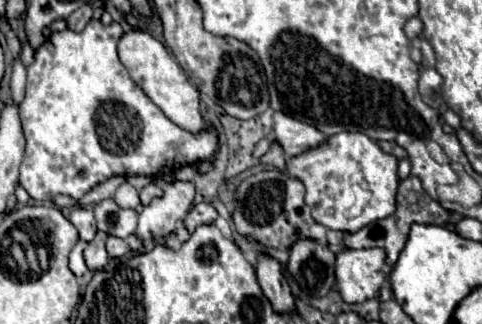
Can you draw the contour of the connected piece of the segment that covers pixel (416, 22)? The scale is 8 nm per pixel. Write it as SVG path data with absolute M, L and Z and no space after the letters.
M417 16L411 18L411 20L407 20L407 24L405 24L405 34L407 34L409 40L419 38L421 32L423 32L423 22L421 22Z

